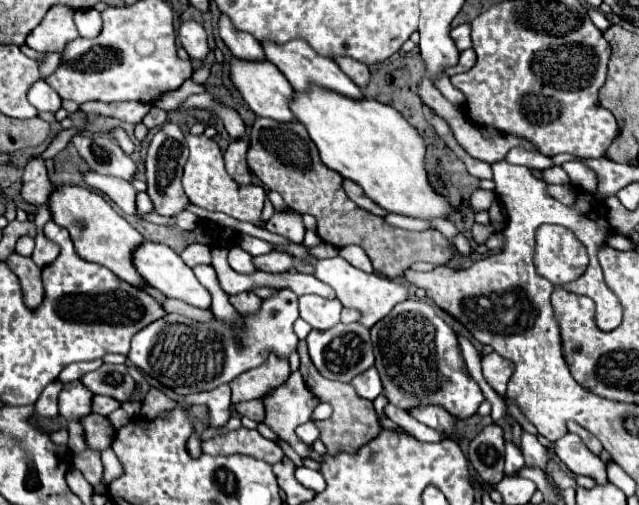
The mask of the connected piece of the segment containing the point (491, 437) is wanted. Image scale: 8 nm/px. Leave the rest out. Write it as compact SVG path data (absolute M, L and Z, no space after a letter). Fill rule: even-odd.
M495 423L487 425L471 443L467 449L467 457L475 473L481 477L485 483L499 483L505 473L503 473L503 431Z

